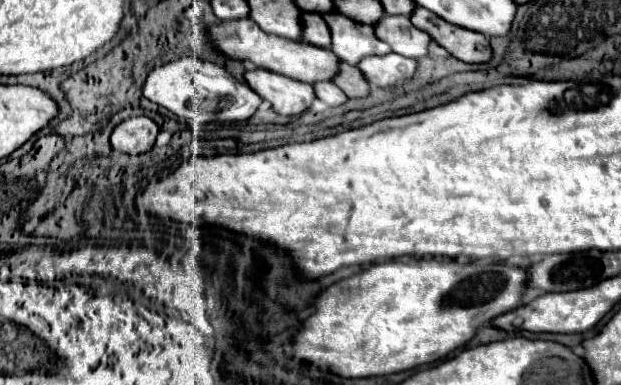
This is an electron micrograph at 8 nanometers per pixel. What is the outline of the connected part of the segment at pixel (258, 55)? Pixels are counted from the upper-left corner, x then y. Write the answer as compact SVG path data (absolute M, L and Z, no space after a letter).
M251 19L245 21L227 21L227 23L217 23L209 29L209 35L215 43L215 47L225 53L231 59L241 59L241 61L251 61L255 67L269 69L275 73L281 73L285 77L315 85L321 81L333 81L333 77L339 73L339 57L329 51L329 49L319 49L307 41L293 41L285 39L279 35L269 35L259 29L257 23Z

